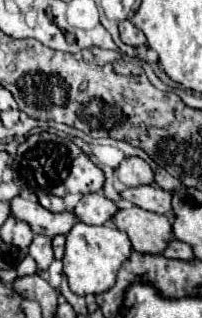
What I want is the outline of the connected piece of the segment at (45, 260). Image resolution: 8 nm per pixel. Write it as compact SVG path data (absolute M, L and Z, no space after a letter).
M34 235L34 241L30 243L30 253L28 253L36 265L38 271L46 271L50 267L50 263L54 261L54 253L52 253L52 239L46 235Z

